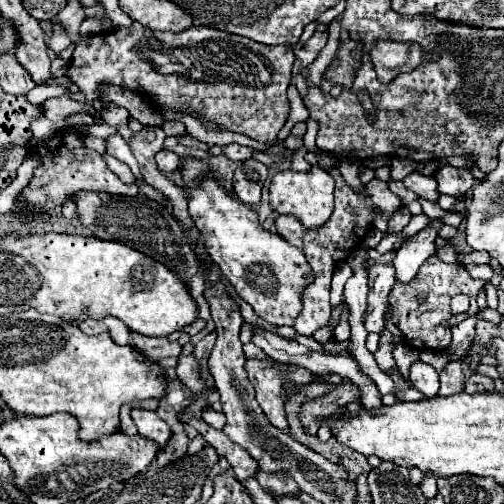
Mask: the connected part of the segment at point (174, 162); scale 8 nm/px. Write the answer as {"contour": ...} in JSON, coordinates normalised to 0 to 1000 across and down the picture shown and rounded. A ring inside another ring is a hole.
{"contour":[[[319,296],[312,308],[308,308],[308,319],[312,319],[312,331],[323,339],[323,343],[343,343],[359,331],[359,315],[343,304],[343,300],[327,300]]]}

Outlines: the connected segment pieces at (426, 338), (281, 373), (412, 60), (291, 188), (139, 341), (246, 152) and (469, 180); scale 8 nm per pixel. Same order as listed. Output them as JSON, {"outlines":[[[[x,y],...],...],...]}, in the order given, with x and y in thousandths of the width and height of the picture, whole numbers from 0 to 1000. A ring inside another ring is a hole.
{"outlines":[[[[859,506],[835,526],[827,550],[812,565],[784,565],[780,569],[780,577],[772,585],[772,605],[780,613],[776,637],[800,661],[804,681],[812,681],[815,688],[823,688],[831,696],[839,696],[839,692],[883,696],[895,685],[895,649],[911,645],[919,633],[946,621],[942,589],[958,573],[958,565],[962,565],[962,558],[958,554],[938,554],[923,538],[919,526],[911,526],[911,522],[887,526],[867,506]],[[907,581],[927,585],[935,593],[935,609],[931,609],[927,621],[899,629],[895,613],[891,613],[891,597]],[[879,637],[887,637],[891,649],[879,649]]],[[[490,712],[486,736],[510,776],[510,800],[518,804],[522,819],[530,823],[538,843],[546,843],[558,855],[569,851],[565,827],[569,784],[589,780],[589,772],[629,752],[617,736],[597,732],[589,724],[554,728],[518,712]]],[[[764,77],[744,85],[744,97],[732,101],[732,113],[740,137],[748,141],[748,157],[760,165],[780,161],[792,145],[815,145],[847,117],[831,85],[792,85]]],[[[621,331],[613,343],[585,343],[569,335],[550,343],[538,359],[538,407],[550,423],[585,427],[605,450],[637,450],[661,423],[661,367],[661,351],[633,331]]],[[[260,661],[264,681],[288,708],[300,716],[319,716],[323,708],[355,708],[359,704],[359,685],[351,677],[331,677],[327,669],[288,669],[276,661]]],[[[450,288],[446,296],[442,296],[442,304],[458,315],[458,319],[490,319],[490,315],[498,315],[502,312],[502,296],[494,296],[494,292],[478,292],[478,288]]],[[[895,327],[875,331],[863,355],[871,363],[871,383],[879,387],[923,387],[942,363],[942,351],[931,335],[903,335]]]]}

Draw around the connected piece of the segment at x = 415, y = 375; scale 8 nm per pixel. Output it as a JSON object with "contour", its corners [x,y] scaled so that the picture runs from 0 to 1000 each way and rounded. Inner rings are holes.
{"contour":[[[823,716],[815,724],[812,748],[815,748],[815,764],[827,776],[835,776],[839,788],[855,792],[855,788],[867,784],[867,776],[871,776],[871,744],[855,724],[847,724],[839,716]]]}

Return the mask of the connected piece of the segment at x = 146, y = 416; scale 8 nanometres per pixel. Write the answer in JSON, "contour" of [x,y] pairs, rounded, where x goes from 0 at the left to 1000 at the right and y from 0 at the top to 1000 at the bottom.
{"contour":[[[268,808],[260,815],[260,831],[268,835],[280,867],[300,871],[315,887],[323,887],[335,875],[339,851],[335,851],[335,843],[327,835],[315,831],[315,823],[308,815],[288,815],[288,812],[272,812]]]}

